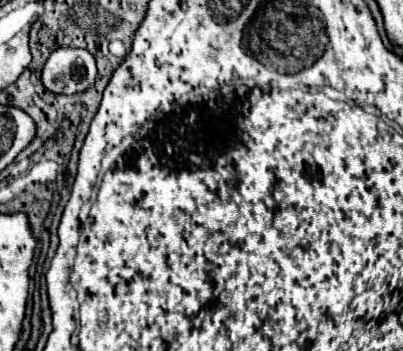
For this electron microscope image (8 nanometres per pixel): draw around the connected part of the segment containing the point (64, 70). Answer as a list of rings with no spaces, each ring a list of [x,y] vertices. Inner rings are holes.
[[[57,48],[43,68],[43,84],[53,94],[87,90],[97,76],[95,58],[83,48]]]

